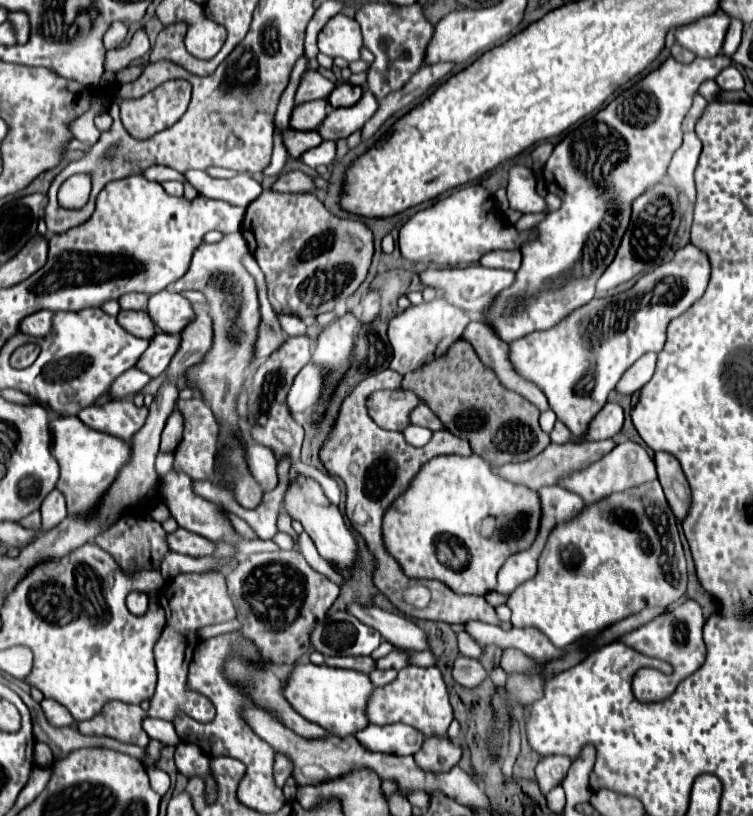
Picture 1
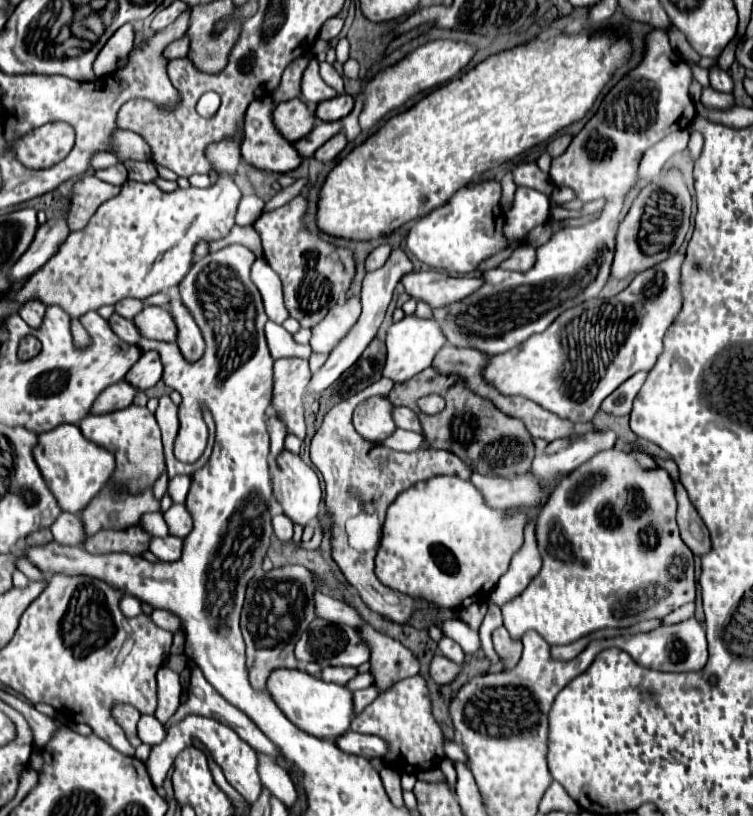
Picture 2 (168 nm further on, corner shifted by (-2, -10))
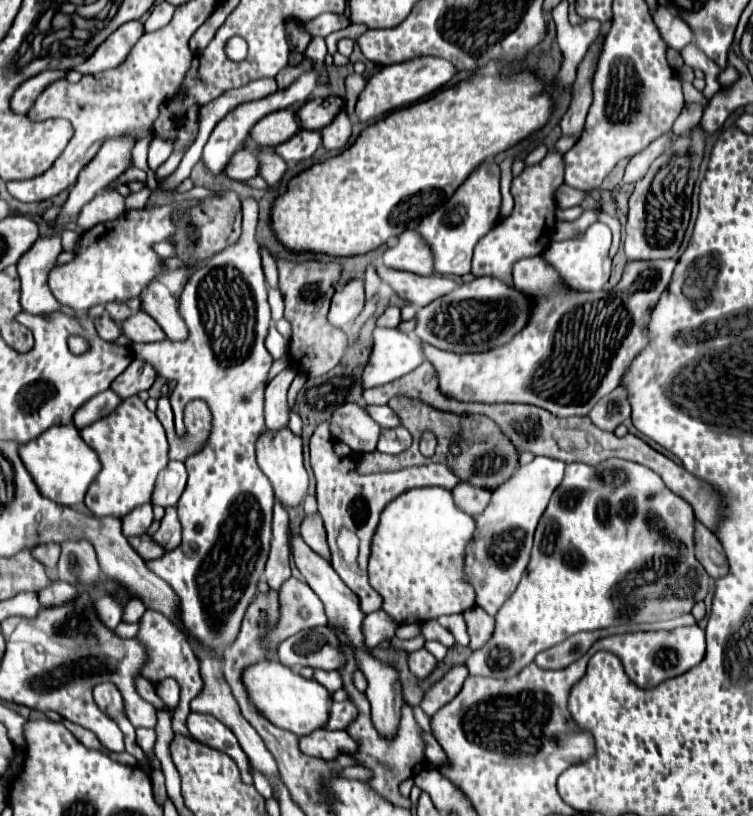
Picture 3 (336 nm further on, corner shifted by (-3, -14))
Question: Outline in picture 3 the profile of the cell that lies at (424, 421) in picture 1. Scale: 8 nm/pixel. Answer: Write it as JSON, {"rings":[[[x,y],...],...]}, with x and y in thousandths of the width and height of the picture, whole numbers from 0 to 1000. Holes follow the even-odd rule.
{"rings":[[[485,498],[487,507],[506,522],[506,525],[525,525],[530,522],[530,512],[525,512],[517,498]]]}

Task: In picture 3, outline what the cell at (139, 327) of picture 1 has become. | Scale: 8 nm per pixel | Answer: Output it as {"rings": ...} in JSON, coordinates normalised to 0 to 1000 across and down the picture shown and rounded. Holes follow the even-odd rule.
{"rings":[[[137,382],[137,387],[129,390],[129,392],[124,392],[124,395],[126,395],[126,404],[129,404],[129,409],[131,409],[137,417],[150,419],[155,412],[161,412],[161,402],[158,402],[158,397],[153,397],[153,395],[145,390],[142,382]]]}

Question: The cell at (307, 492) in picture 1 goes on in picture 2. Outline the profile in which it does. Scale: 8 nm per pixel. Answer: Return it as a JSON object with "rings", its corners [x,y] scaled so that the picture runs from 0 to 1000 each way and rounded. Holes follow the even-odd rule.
{"rings":[[[377,551],[364,566],[359,566],[359,581],[361,581],[364,608],[372,615],[377,630],[390,642],[398,642],[401,647],[417,642],[417,637],[420,637],[420,632],[425,627],[425,618],[428,618],[428,598],[425,598],[420,578],[412,571],[406,571],[398,564],[398,559],[390,559],[382,551]]]}

